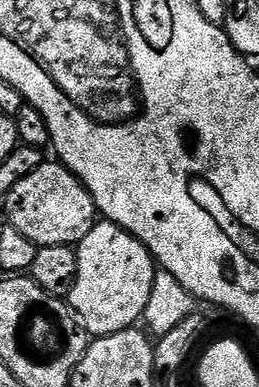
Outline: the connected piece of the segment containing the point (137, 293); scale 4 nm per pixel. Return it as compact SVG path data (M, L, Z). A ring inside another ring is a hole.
M106 220L96 221L94 228L77 247L77 280L69 301L88 335L102 336L132 329L142 319L157 263L129 232Z

